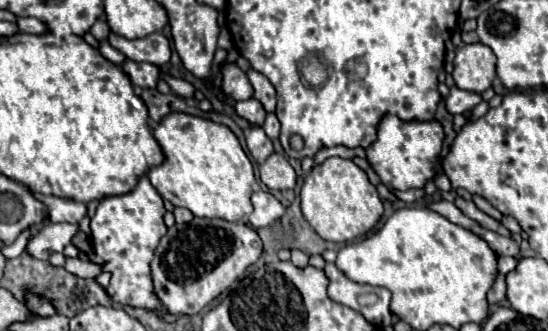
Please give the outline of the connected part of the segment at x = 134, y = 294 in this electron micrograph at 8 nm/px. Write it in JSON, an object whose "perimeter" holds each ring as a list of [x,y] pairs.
{"perimeter":[[[142,176],[136,184],[136,188],[128,194],[120,196],[108,196],[100,202],[96,208],[96,214],[90,222],[92,228],[92,244],[96,250],[94,262],[104,264],[104,270],[112,272],[112,280],[108,286],[108,294],[128,306],[140,306],[140,308],[160,308],[160,300],[152,292],[152,278],[150,278],[150,262],[156,250],[156,244],[166,232],[166,224],[162,220],[164,216],[164,204],[156,188],[152,188],[150,180]]]}

